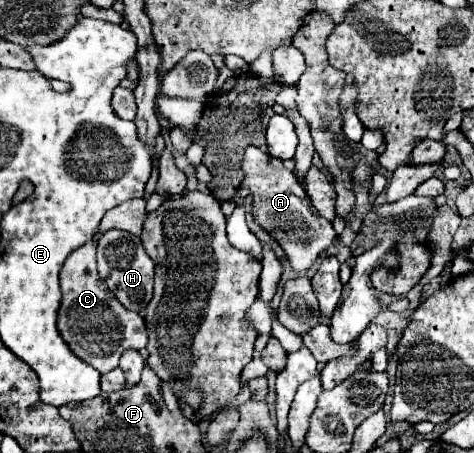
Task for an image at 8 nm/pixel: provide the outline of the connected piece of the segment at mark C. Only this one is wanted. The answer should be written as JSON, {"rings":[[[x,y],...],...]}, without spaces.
{"rings":[[[95,241],[85,243],[73,251],[61,267],[59,285],[63,297],[57,327],[69,349],[85,363],[91,363],[101,375],[105,375],[119,365],[119,357],[125,349],[145,349],[147,333],[143,317],[137,311],[123,307],[119,299],[107,289],[105,281],[97,275],[95,245]]]}

